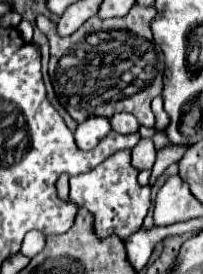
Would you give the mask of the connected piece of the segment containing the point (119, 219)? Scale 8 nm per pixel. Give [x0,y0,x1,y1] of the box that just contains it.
[70,150,150,240]

